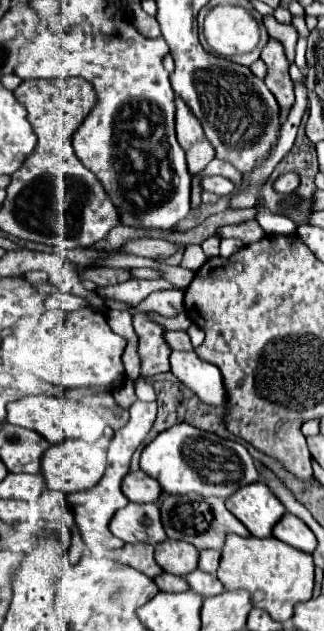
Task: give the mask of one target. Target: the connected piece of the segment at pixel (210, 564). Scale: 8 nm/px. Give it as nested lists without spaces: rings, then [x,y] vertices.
[[[206,549],[206,551],[202,551],[202,553],[200,553],[198,569],[200,569],[200,571],[206,571],[206,573],[216,573],[218,563],[220,563],[220,551]]]

